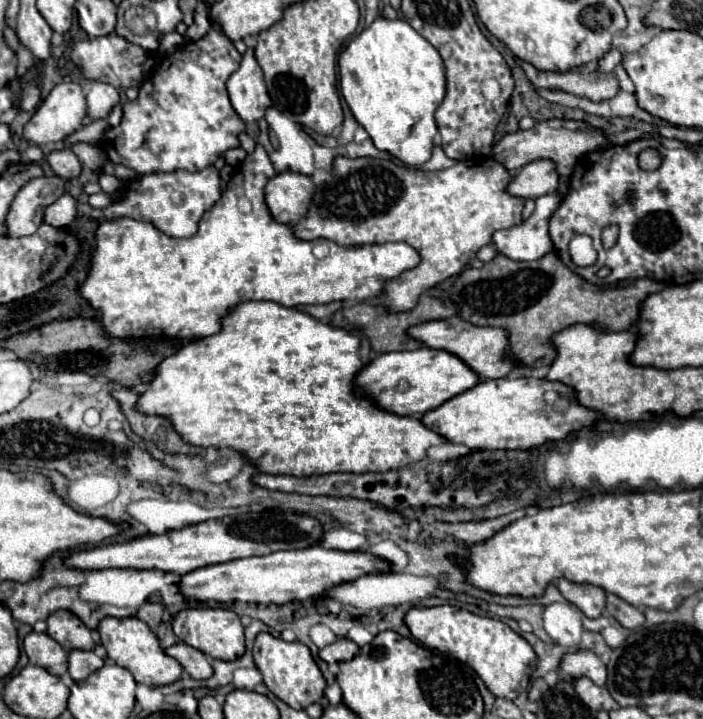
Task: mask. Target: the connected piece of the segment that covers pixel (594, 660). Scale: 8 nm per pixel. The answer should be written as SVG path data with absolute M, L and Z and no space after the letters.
M580 650L574 654L566 654L562 664L562 678L560 680L576 680L576 678L590 678L594 684L606 684L606 666L596 654L588 654L588 650Z

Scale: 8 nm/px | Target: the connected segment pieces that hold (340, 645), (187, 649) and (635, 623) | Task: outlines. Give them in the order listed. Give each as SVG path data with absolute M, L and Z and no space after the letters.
M338 638L334 644L330 644L330 646L320 650L320 658L324 662L328 662L328 664L332 664L332 662L346 662L346 660L352 660L358 652L360 652L358 644L354 644L348 638Z
M178 642L178 644L170 646L170 648L166 648L166 654L176 658L182 664L182 668L196 680L206 680L206 678L210 678L214 674L212 666L210 666L210 660L200 650L192 648L192 646L184 644L184 642Z
M608 594L606 596L606 610L624 626L624 628L638 628L644 624L644 612L622 598Z

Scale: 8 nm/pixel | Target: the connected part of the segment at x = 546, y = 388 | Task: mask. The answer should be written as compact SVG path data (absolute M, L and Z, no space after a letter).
M478 376L478 383L476 386L472 386L470 390L466 390L466 392L462 392L462 394L458 394L458 396L454 396L454 398L450 398L450 400L446 400L444 404L440 404L438 408L434 408L434 410L428 410L422 418L420 418L420 422L426 426L426 428L430 428L430 430L434 430L436 434L440 434L442 438L446 438L450 444L464 444L464 446L468 446L468 448L476 448L476 450L528 450L528 448L534 448L534 446L540 446L540 444L546 444L546 442L556 442L556 440L562 440L562 438L566 438L568 436L568 432L574 432L574 430L580 430L582 426L590 426L592 422L596 420L596 412L592 412L592 410L588 410L588 408L584 408L584 406L580 406L578 402L576 402L576 392L572 390L572 388L568 388L568 386L564 386L562 382L550 382L550 380L536 380L536 378L522 378L522 376L506 376L506 378L496 378L496 380L486 380L486 382L480 382L480 376Z

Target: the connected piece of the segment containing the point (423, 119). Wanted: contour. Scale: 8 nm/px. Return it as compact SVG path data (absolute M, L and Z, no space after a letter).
M376 18L372 26L362 30L356 38L348 42L344 52L338 58L340 70L340 92L350 106L354 118L366 128L374 146L384 150L404 164L420 166L432 156L434 136L438 132L434 122L434 112L444 100L446 92L446 70L438 50L422 38L406 20L386 20Z

